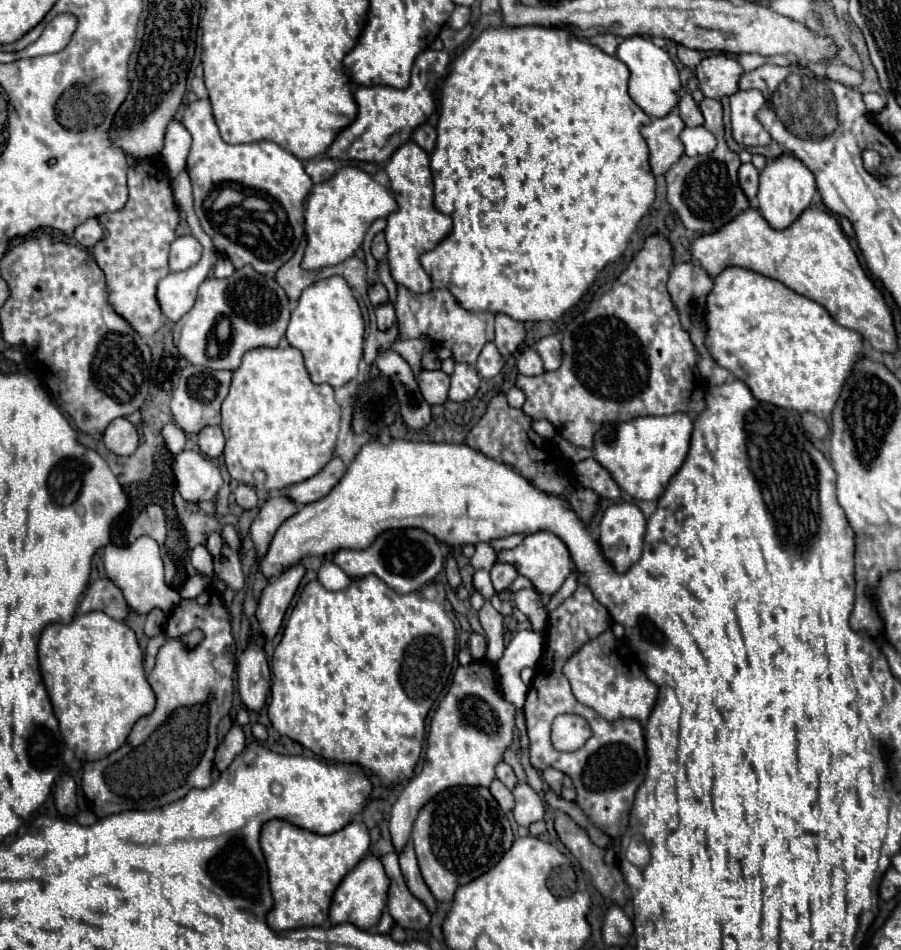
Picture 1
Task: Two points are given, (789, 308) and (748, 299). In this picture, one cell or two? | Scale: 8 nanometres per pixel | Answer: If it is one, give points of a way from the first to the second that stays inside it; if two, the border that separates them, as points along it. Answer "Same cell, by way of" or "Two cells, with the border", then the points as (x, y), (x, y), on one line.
Same cell, by way of (768, 306)

